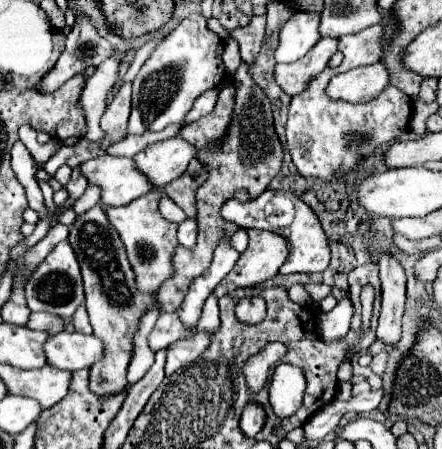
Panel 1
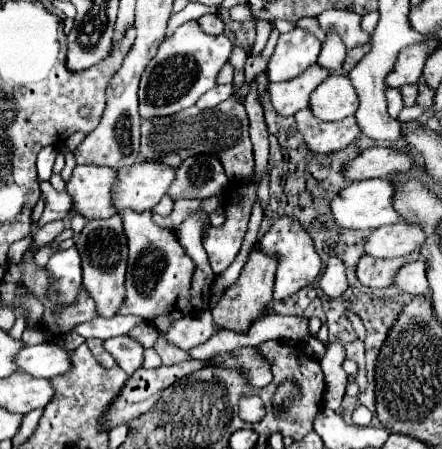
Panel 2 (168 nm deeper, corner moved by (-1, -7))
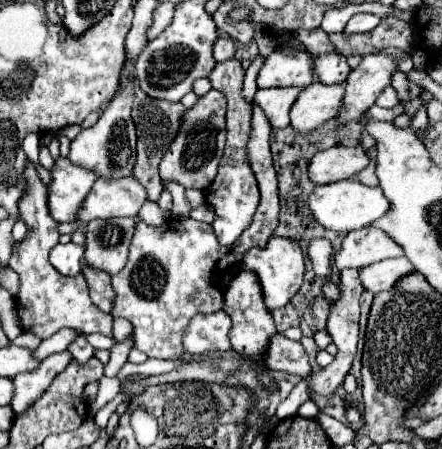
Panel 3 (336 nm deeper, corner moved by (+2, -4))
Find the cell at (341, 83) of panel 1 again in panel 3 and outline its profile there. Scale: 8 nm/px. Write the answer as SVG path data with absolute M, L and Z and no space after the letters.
M313 82L295 100L291 108L291 126L297 128L297 132L307 132L335 118L337 112L341 112L343 96L345 96L345 82L331 86Z

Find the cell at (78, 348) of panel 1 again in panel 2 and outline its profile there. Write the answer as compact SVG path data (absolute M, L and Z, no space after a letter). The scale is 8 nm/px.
M42 343L24 347L24 351L16 355L16 365L32 377L52 379L70 369L70 355L54 343Z

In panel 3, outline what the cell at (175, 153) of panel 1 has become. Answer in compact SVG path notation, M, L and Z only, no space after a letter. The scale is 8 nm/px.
M133 176L121 180L99 178L93 184L93 190L81 206L79 222L89 222L95 218L107 220L115 216L137 216L141 206L147 202L145 186Z

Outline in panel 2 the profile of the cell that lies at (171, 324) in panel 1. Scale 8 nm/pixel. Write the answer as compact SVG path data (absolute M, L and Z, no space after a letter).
M206 309L206 311L200 311L196 315L190 315L190 317L182 317L182 319L176 319L170 327L170 331L166 333L166 337L178 345L180 349L188 351L196 345L202 345L206 343L212 335L216 335L222 327L212 319L212 313Z

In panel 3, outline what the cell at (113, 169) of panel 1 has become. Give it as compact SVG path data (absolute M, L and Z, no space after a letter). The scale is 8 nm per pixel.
M59 158L55 162L51 176L53 176L53 182L49 188L51 216L57 222L77 222L81 204L85 202L87 194L91 192L99 176L87 168L69 164L67 158Z

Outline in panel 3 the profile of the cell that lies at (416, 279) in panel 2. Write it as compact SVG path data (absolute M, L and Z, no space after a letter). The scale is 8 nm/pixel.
M401 256L401 258L393 258L393 260L381 260L377 264L363 268L359 274L359 280L365 286L365 290L379 294L379 292L393 288L397 284L397 280L401 280L413 272L415 272L415 268L409 262L409 258Z

